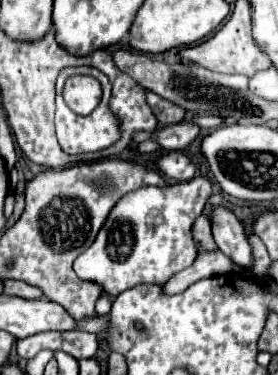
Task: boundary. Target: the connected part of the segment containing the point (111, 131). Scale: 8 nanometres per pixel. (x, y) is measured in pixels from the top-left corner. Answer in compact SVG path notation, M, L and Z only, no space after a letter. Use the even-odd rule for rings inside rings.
M85 66L83 67L65 67L59 77L57 77L57 113L55 113L55 127L57 127L57 139L59 139L59 145L65 153L69 155L77 155L81 153L89 153L89 151L101 151L101 149L107 149L111 147L113 143L117 143L121 139L121 119L111 111L109 107L109 97L111 97L111 83L107 79L105 73L101 73L99 69L95 67ZM71 75L91 75L91 77L97 77L101 81L101 87L103 87L103 99L99 103L99 107L95 109L95 113L87 115L87 117L77 117L75 113L69 113L69 107L65 105L63 97L61 97L61 91L63 91L63 83L67 77Z

